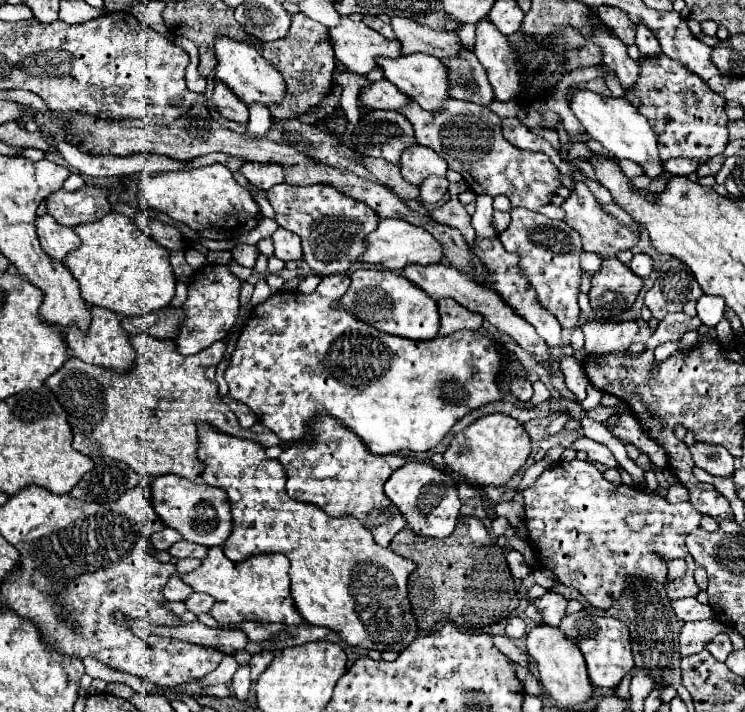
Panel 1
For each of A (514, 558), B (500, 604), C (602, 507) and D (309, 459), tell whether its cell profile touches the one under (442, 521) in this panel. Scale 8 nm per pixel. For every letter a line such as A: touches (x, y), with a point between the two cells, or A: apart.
A: apart
B: touches (416, 533)
C: apart
D: touches (391, 499)

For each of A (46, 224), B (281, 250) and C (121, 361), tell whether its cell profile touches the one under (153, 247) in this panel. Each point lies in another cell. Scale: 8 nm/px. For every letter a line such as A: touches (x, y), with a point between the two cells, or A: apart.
A: touches (76, 247)
B: apart
C: touches (105, 307)

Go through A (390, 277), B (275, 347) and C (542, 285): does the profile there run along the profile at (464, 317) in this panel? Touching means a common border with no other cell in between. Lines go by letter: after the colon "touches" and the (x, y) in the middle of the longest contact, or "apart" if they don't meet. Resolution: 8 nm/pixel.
A: touches (438, 317)
B: touches (458, 331)
C: apart

